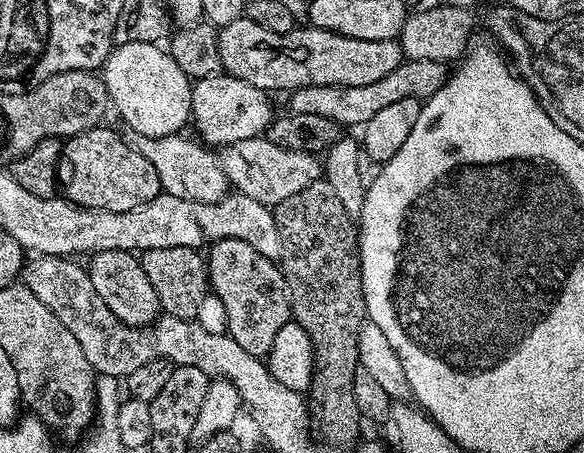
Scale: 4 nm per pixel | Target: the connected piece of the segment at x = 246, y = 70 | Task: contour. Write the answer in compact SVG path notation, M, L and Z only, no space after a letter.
M241 18L219 27L217 34L223 69L229 75L240 78L268 94L286 94L295 88L308 86L369 86L370 83L380 82L380 78L392 74L392 70L396 70L396 66L400 66L404 59L398 40L368 42L368 38L348 38L344 34L320 30L313 26L295 26L288 34L272 34L272 30L264 30L264 26L256 26L256 22Z

